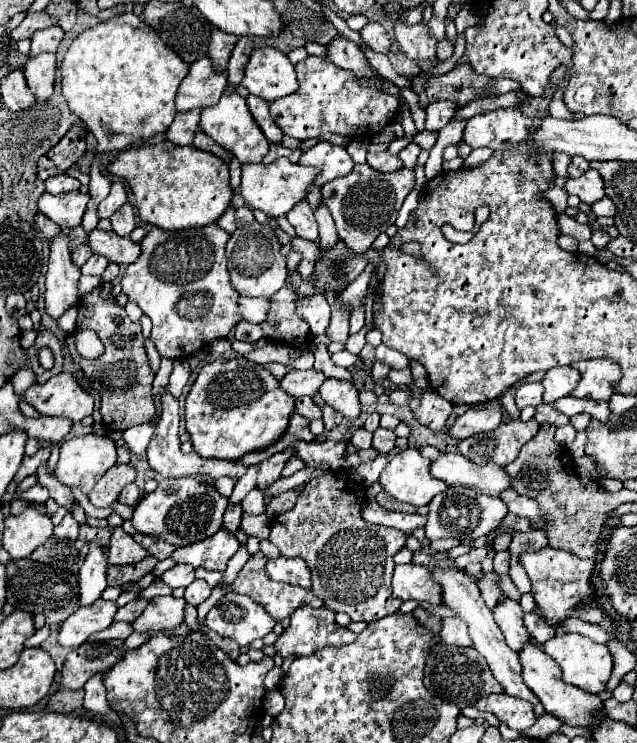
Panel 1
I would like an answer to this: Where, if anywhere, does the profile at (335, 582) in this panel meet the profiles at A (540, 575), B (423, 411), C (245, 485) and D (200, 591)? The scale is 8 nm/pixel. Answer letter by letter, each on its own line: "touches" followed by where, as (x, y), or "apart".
A: apart
B: apart
C: apart
D: apart

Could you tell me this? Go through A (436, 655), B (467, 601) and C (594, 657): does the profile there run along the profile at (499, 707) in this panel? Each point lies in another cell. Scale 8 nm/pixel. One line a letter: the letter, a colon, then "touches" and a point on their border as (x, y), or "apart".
A: touches (487, 694)
B: touches (519, 698)
C: apart

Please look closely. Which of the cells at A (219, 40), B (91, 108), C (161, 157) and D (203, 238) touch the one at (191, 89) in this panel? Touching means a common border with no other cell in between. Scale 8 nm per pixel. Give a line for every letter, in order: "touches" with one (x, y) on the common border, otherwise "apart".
A: touches (213, 66)
B: touches (177, 89)
C: apart
D: apart

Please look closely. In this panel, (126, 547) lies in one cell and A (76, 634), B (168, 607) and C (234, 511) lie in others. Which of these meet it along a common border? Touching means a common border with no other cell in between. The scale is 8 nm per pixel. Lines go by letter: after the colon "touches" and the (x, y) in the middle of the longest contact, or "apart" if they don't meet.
A: apart
B: apart
C: apart

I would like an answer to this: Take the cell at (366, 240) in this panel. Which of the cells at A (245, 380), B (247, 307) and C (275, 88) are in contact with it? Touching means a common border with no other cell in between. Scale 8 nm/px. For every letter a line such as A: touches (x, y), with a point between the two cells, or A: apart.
A: apart
B: apart
C: apart

